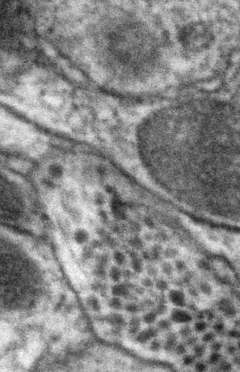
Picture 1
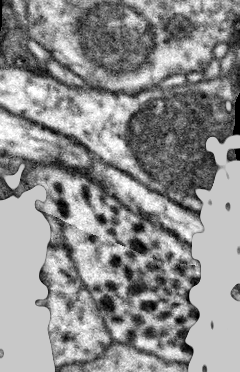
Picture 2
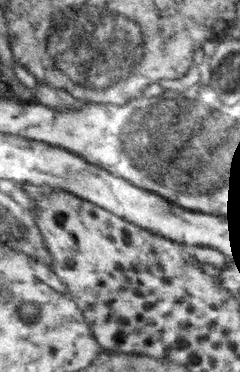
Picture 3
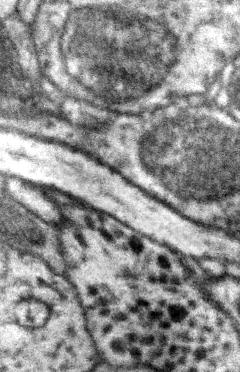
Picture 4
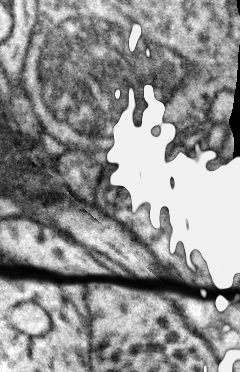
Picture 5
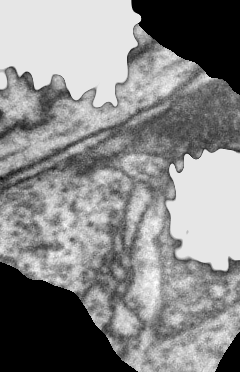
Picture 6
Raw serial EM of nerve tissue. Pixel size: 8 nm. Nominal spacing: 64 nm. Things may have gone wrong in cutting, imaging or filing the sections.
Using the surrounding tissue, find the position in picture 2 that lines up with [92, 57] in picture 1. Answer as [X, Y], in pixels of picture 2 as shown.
[76, 51]

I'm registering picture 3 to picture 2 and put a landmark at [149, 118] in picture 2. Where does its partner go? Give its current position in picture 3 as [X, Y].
[136, 123]

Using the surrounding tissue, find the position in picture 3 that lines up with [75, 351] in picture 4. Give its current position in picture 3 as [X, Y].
[75, 347]

